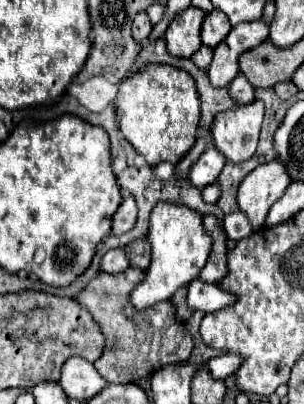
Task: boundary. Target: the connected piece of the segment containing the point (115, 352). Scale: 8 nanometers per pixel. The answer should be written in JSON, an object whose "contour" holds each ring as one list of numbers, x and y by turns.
{"contour":[[128,269,118,275,100,273,90,281,90,285,76,297,80,305,84,305,92,317,102,327,102,333,106,337,106,349,102,357,94,363,98,373,108,383,130,383,144,379,150,373,156,373,158,369,174,363,188,361,194,341,192,335,186,329,186,323,176,317,176,309,172,301,162,301,162,307,152,305,150,309,144,309,138,313,130,305,130,293,138,281,142,281,142,269]]}

